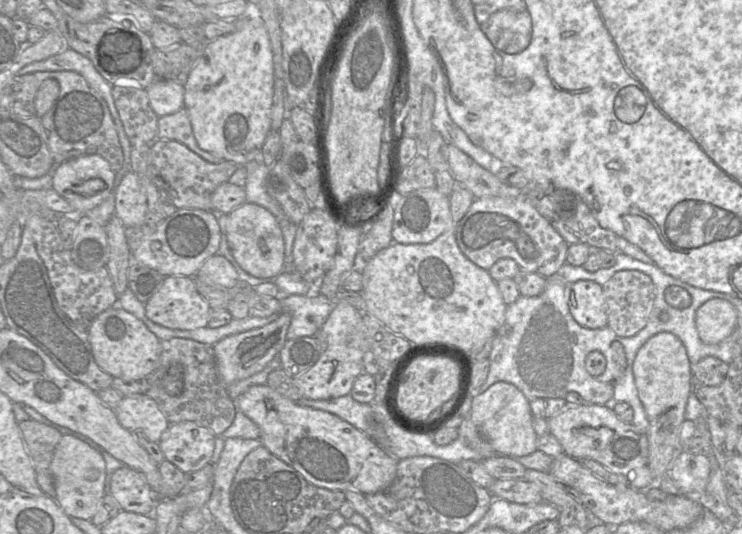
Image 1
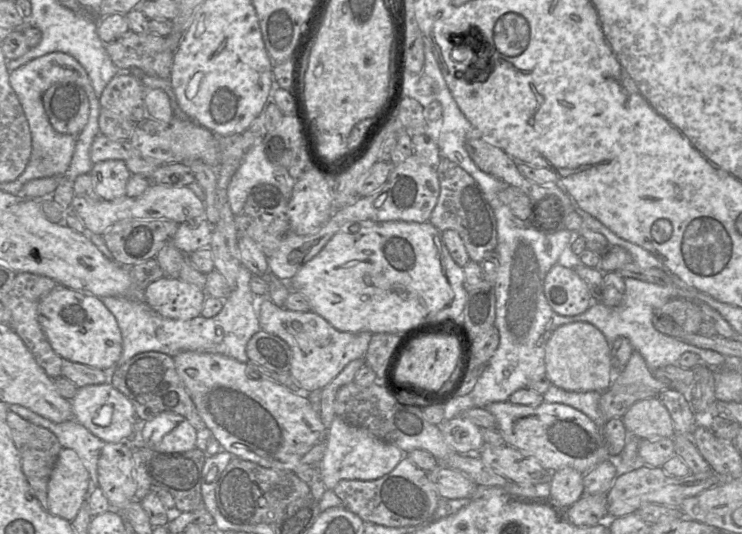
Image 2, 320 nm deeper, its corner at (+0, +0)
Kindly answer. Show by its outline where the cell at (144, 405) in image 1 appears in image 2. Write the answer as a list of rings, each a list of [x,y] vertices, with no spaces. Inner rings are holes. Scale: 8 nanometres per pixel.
[[[110,382],[77,388],[77,392],[70,403],[73,419],[104,443],[124,442],[134,433],[134,426],[137,422],[134,406]]]

